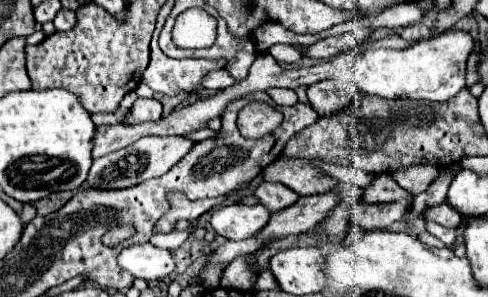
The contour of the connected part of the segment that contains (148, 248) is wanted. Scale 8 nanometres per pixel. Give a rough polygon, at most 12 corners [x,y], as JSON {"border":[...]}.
{"border":[[151,242],[123,248],[119,266],[143,280],[175,270],[169,250]]}

